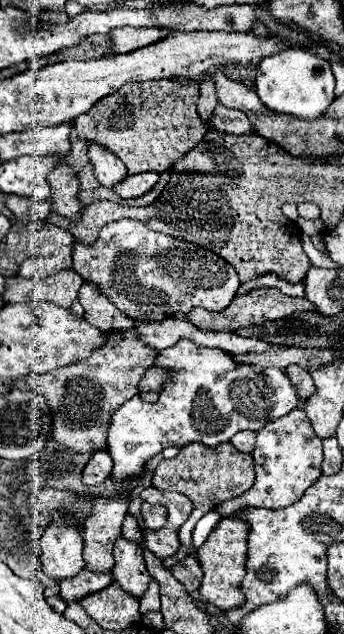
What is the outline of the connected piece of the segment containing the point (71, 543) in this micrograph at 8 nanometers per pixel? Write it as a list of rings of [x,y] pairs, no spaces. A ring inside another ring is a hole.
[[[56,517],[50,521],[42,539],[42,565],[44,573],[60,581],[64,577],[74,577],[82,571],[82,535],[80,527],[72,517]]]

